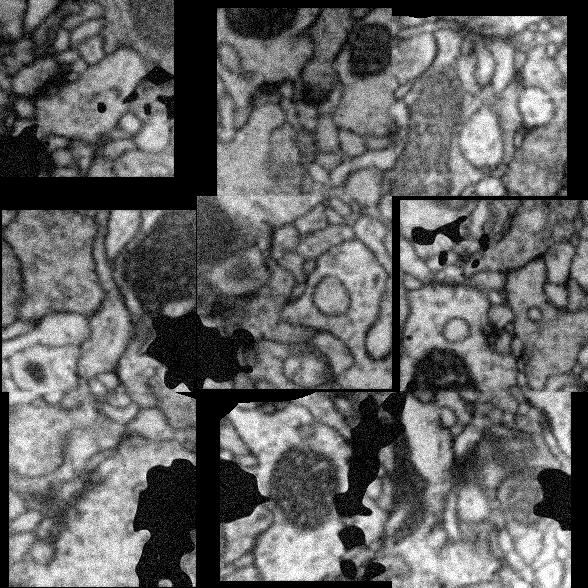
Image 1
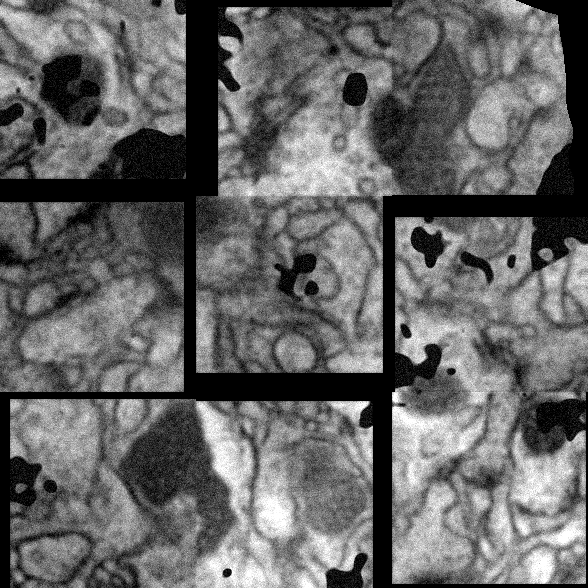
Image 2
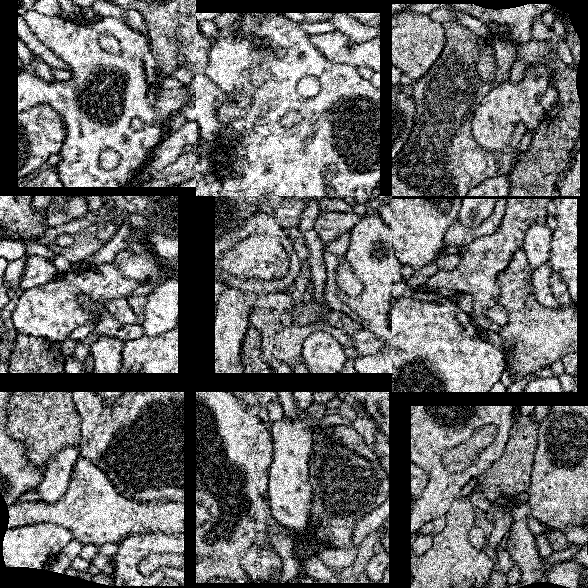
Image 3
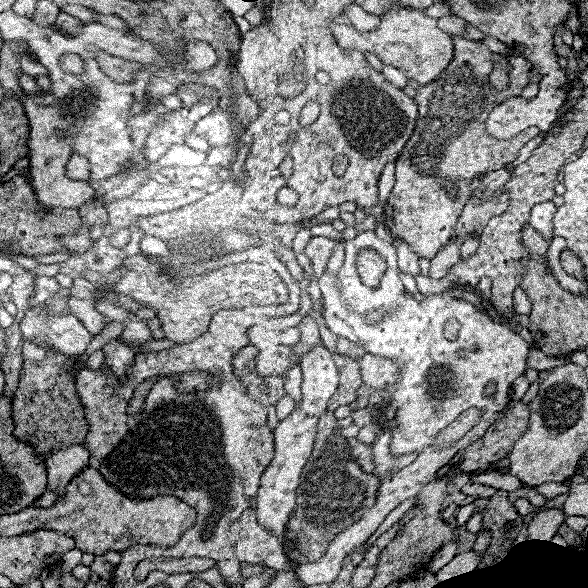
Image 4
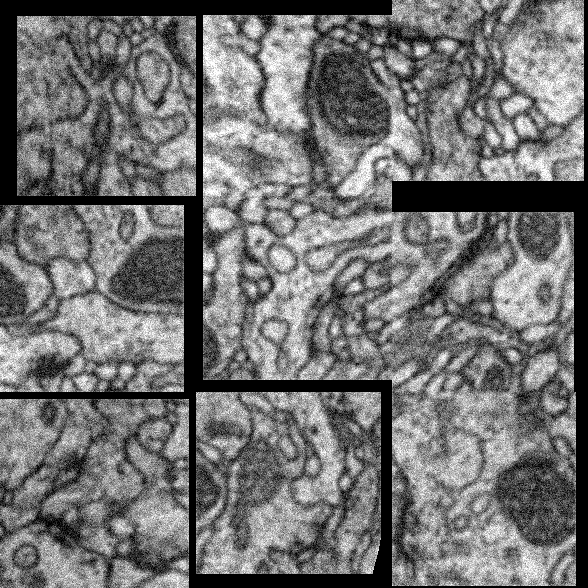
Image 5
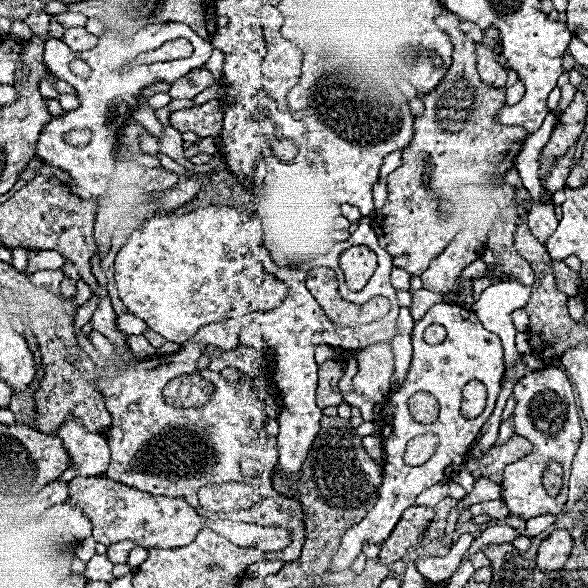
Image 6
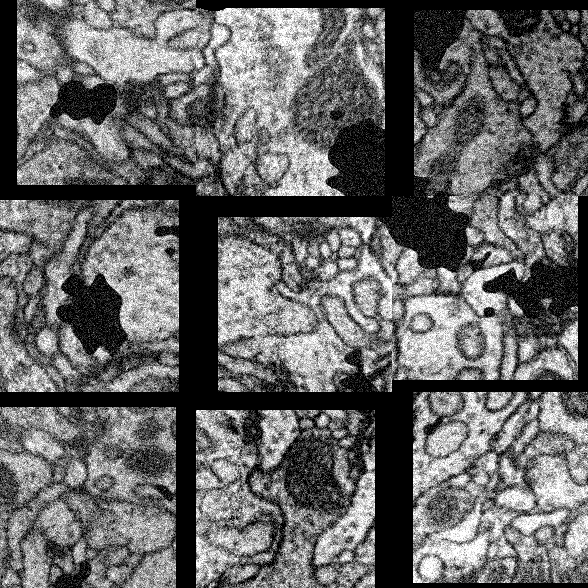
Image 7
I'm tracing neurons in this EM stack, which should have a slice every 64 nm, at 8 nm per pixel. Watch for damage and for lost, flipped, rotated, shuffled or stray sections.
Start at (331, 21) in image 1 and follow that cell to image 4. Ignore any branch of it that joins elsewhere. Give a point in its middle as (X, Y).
(488, 452)

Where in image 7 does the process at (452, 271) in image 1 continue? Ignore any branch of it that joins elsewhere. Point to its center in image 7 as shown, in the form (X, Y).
(480, 140)

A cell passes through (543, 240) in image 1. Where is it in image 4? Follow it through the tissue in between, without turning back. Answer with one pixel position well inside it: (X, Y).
(501, 248)

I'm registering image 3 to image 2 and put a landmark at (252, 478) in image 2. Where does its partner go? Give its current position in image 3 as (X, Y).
(269, 464)

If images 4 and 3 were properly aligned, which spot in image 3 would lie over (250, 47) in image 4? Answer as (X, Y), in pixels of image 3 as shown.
(217, 51)

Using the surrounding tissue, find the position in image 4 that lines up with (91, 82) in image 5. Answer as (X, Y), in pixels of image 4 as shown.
(299, 282)

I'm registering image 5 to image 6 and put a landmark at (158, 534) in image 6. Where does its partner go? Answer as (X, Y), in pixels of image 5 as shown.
(151, 350)

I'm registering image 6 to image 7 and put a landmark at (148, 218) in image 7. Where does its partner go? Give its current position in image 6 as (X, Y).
(166, 214)

